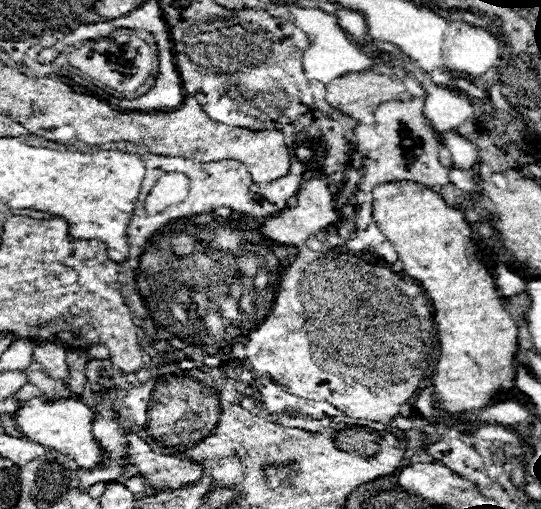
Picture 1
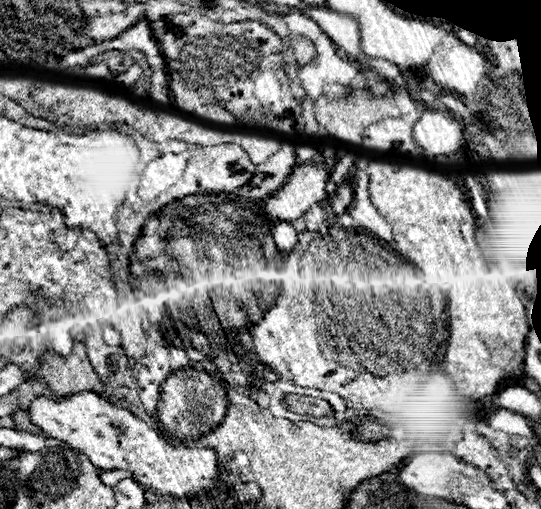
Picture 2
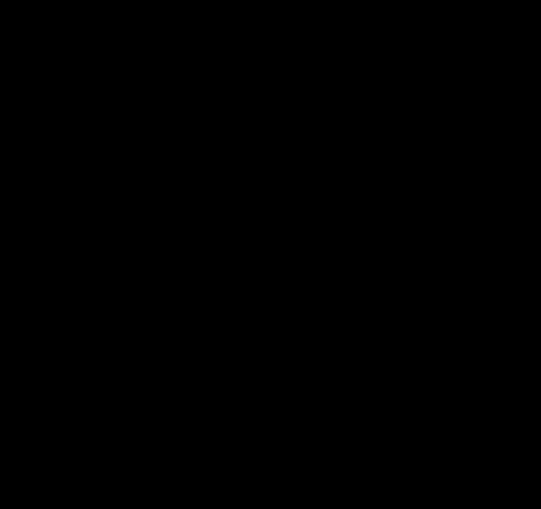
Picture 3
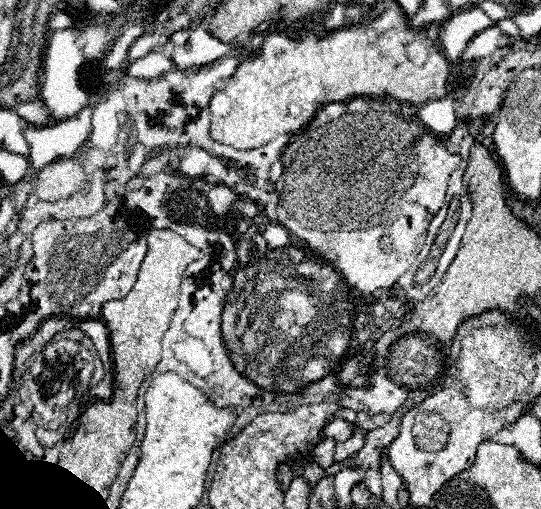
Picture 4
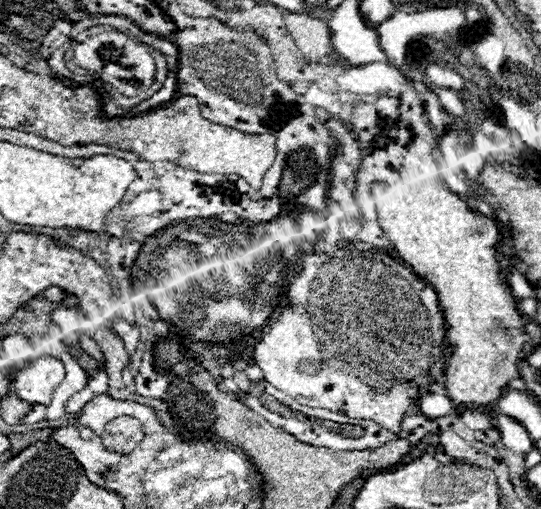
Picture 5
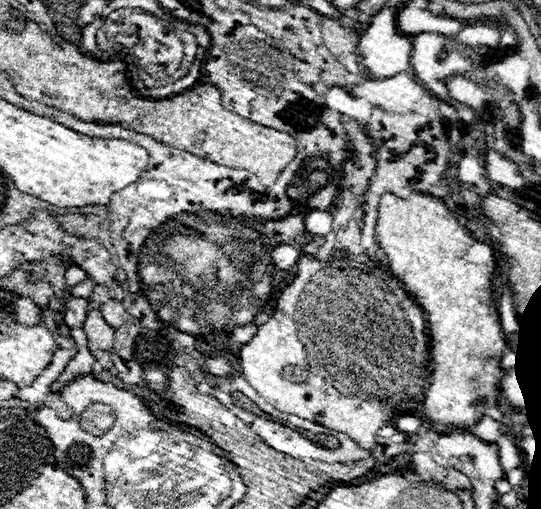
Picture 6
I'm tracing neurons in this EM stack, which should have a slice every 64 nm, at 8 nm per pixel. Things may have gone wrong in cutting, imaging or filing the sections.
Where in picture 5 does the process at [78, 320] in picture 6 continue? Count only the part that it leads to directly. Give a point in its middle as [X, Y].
[89, 344]

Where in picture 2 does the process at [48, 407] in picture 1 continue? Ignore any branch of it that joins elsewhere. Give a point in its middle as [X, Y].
[87, 420]

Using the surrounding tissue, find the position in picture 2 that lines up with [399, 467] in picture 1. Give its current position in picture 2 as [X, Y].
[407, 458]

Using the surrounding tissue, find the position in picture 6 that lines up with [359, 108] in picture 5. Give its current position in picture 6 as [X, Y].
[381, 118]

